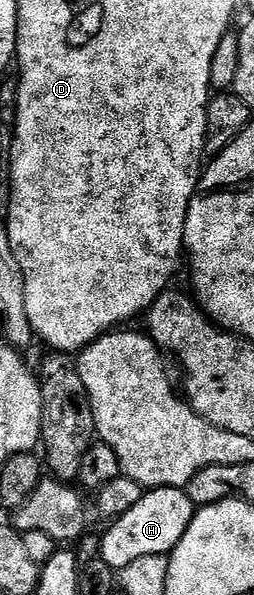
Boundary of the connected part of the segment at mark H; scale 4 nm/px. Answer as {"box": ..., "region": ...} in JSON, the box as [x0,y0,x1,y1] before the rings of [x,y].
{"box":[100,488,196,571],"region":[[[157,488],[144,492],[135,506],[116,518],[100,538],[100,560],[119,571],[144,555],[170,554],[186,533],[196,510],[184,488]]]}

